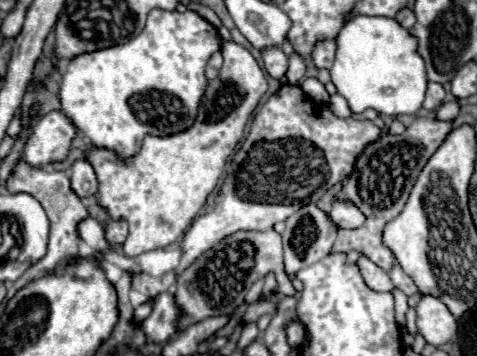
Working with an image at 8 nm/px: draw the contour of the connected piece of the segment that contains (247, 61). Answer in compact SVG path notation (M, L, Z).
M226 42L222 46L222 56L224 56L224 66L218 78L208 82L208 88L200 106L200 114L190 130L174 136L164 136L164 138L146 136L140 152L130 160L120 160L110 150L102 150L102 148L94 148L94 152L86 156L88 162L94 166L100 182L100 204L106 208L110 216L120 216L130 224L128 238L122 244L122 252L126 256L140 256L144 252L164 248L176 242L180 236L184 236L186 228L204 206L208 194L216 188L218 178L224 170L226 158L234 152L238 140L242 138L252 110L258 106L260 98L268 90L264 72L260 70L260 66L256 64L256 60L246 48L242 48L236 42Z

